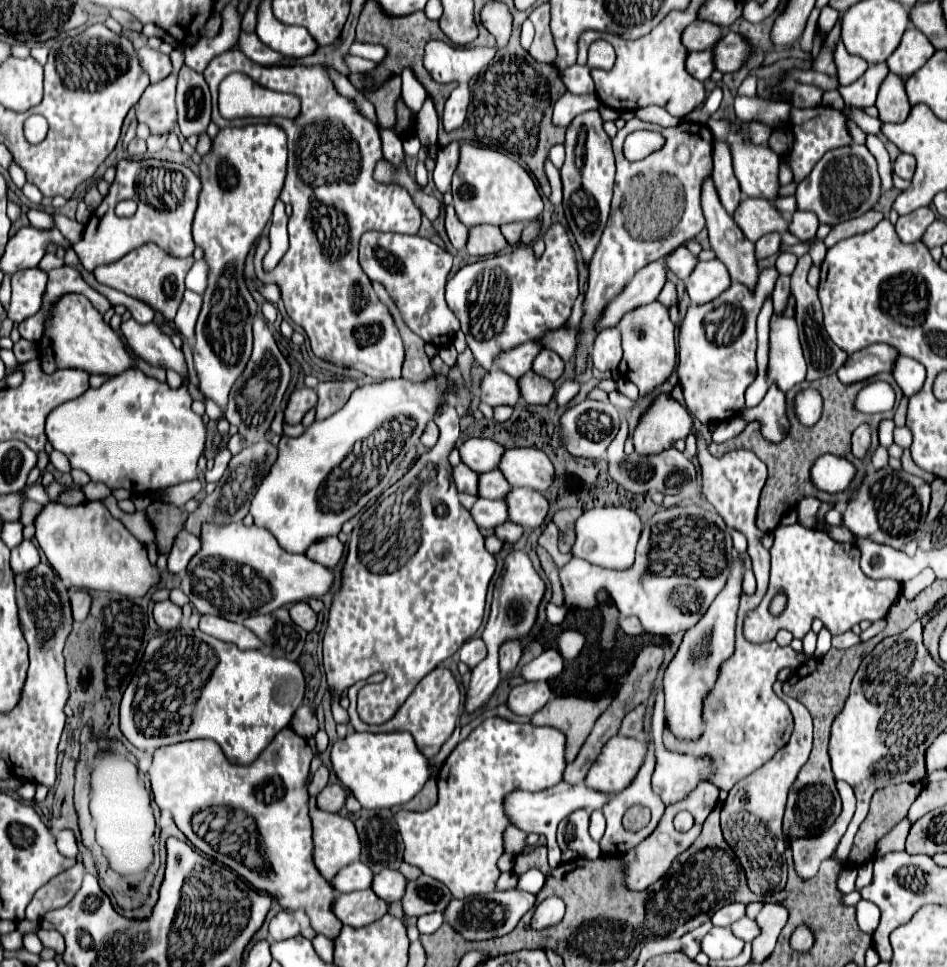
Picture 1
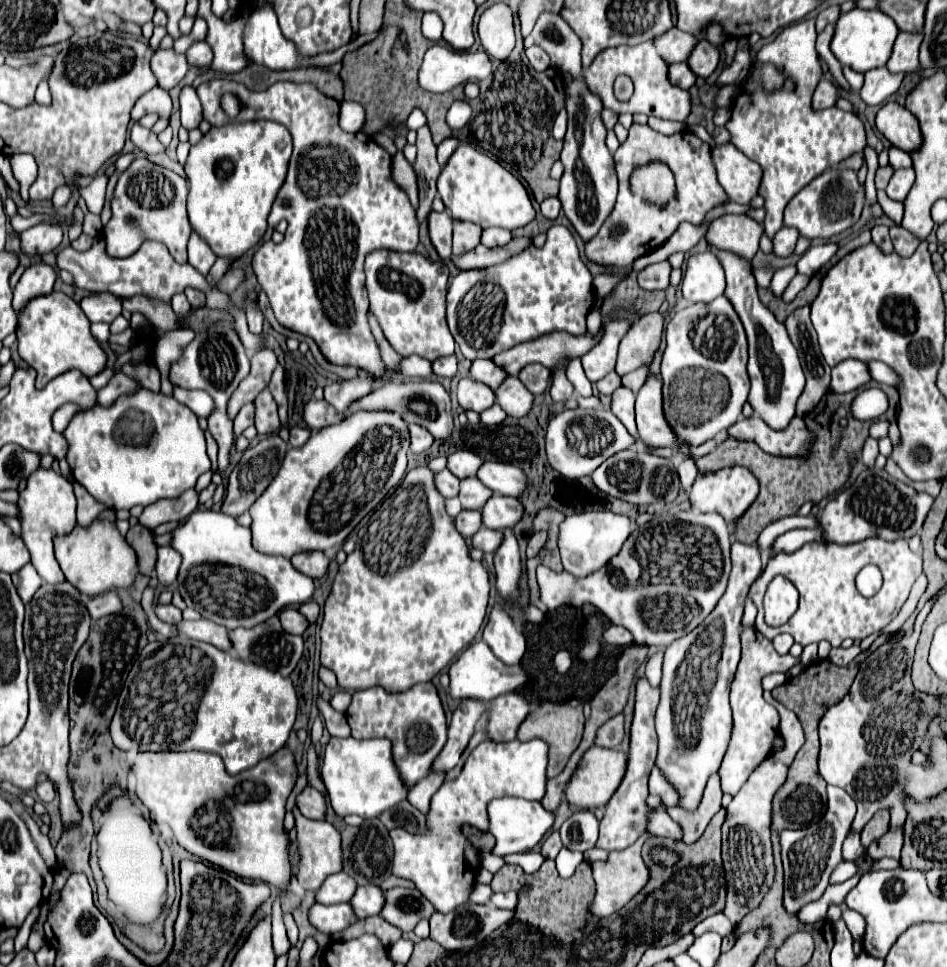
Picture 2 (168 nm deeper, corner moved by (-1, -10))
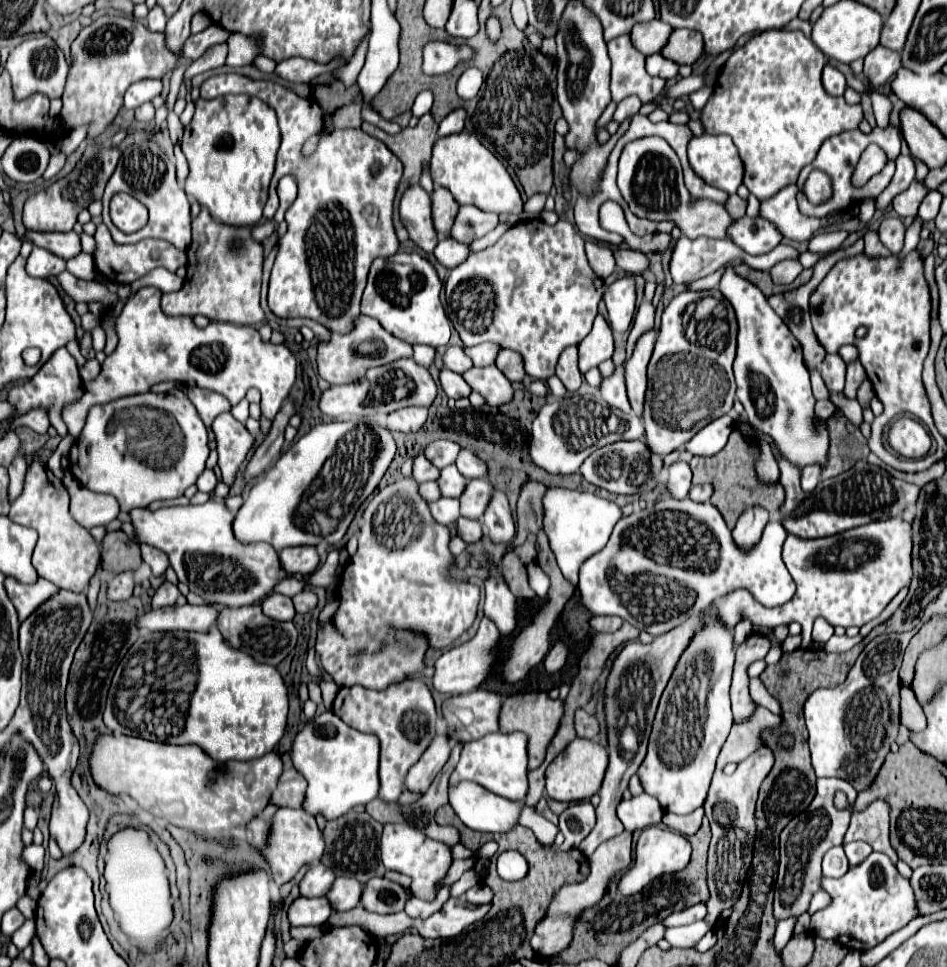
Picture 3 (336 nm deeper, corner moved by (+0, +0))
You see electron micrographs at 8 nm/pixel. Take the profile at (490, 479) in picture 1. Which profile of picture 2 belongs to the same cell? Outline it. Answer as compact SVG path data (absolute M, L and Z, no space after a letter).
M463 478L459 500L465 510L483 510L485 502L493 496L493 490L485 488L477 478Z

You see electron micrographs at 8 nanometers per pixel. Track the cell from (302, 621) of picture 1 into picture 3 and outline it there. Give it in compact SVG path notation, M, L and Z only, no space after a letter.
M278 592L268 594L260 602L260 606L262 606L262 612L272 620L292 620L294 614L296 614L296 610L292 606L292 600L284 594L278 594Z

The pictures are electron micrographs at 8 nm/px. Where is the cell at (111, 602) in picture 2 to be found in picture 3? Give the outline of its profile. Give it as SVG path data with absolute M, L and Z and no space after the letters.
M134 572L116 574L116 576L110 580L110 586L108 586L108 598L110 598L110 600L128 600L128 598L132 596L134 586L136 586Z

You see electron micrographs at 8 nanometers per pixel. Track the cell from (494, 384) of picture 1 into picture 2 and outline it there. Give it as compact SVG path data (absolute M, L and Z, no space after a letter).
M463 378L459 382L457 398L461 408L475 412L483 412L495 404L495 392L487 384L477 382L473 378Z

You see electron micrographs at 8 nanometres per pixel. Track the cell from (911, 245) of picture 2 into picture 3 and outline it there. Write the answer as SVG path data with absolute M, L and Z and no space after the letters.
M886 218L880 228L878 228L878 236L880 236L880 242L892 252L892 254L898 254L904 246L904 224L900 222L900 218Z

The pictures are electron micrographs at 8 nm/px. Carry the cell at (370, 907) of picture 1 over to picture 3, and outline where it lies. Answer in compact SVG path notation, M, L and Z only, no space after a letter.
M298 896L288 908L290 926L322 926L330 918L332 908L328 900L322 898L304 898Z

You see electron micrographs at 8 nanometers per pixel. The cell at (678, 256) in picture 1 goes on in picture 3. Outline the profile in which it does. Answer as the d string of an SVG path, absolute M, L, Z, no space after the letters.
M616 248L614 250L614 260L620 270L626 274L640 274L642 270L648 268L648 260L642 252L630 250L630 248Z

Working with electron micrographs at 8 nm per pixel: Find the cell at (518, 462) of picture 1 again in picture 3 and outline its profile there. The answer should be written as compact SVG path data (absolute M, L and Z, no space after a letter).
M460 450L458 452L458 458L456 458L456 466L460 470L460 474L466 478L466 480L472 480L472 478L486 478L486 464L476 456L472 454L470 450Z

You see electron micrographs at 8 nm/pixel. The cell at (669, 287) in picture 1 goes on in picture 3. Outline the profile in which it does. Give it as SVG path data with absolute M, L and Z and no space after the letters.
M598 314L594 320L592 332L578 344L580 356L580 372L584 374L588 368L598 366L600 362L612 358L614 352L614 338L608 322Z

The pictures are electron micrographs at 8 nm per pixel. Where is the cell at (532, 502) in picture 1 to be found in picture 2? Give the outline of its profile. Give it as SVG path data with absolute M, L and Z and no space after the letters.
M491 496L491 500L481 510L481 514L487 528L505 530L505 528L513 528L521 520L521 516L525 514L525 508L517 498Z

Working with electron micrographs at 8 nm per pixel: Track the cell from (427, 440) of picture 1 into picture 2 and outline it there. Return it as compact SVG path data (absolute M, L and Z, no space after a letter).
M409 424L409 432L411 432L411 450L415 454L423 454L423 452L427 452L431 448L433 436L429 436L429 432L425 428Z

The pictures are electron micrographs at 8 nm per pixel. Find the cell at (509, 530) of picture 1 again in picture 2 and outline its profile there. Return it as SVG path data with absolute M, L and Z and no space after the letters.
M483 528L483 532L477 532L477 536L473 536L473 546L483 552L495 552L501 546L501 542L503 542L501 530Z

